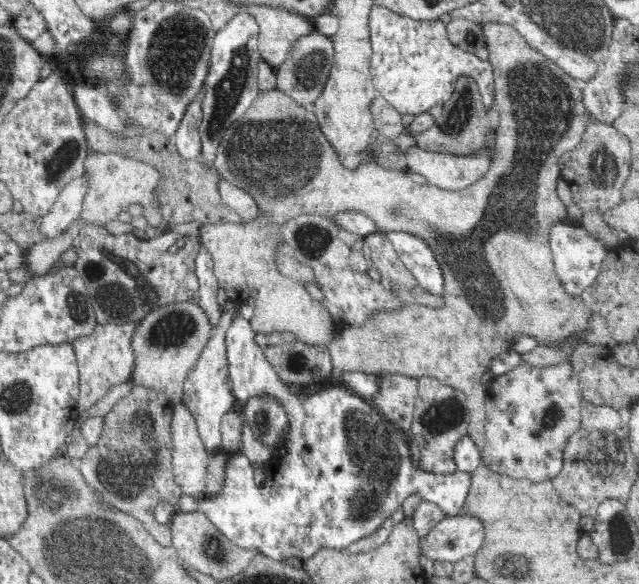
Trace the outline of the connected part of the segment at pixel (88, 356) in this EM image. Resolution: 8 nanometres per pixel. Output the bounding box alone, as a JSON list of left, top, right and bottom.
[67,321,137,470]

